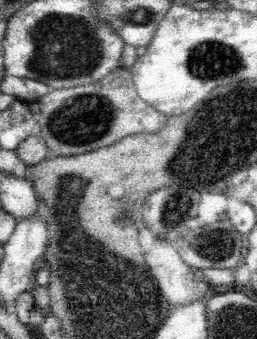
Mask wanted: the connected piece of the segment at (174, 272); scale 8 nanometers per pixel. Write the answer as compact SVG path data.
M154 237L153 246L144 253L148 273L158 283L164 298L174 301L193 300L200 292L196 286L196 275L184 263L176 246Z

